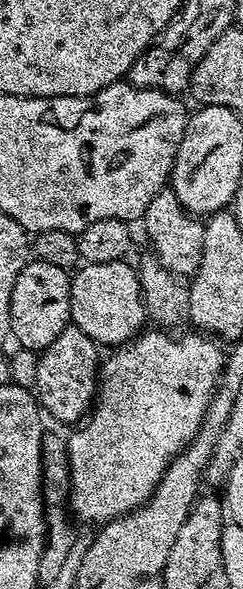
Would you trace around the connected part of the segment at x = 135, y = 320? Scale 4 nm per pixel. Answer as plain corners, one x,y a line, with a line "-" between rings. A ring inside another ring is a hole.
129,260
83,264
70,279
70,320
99,347
117,347
133,341
147,324
138,270

